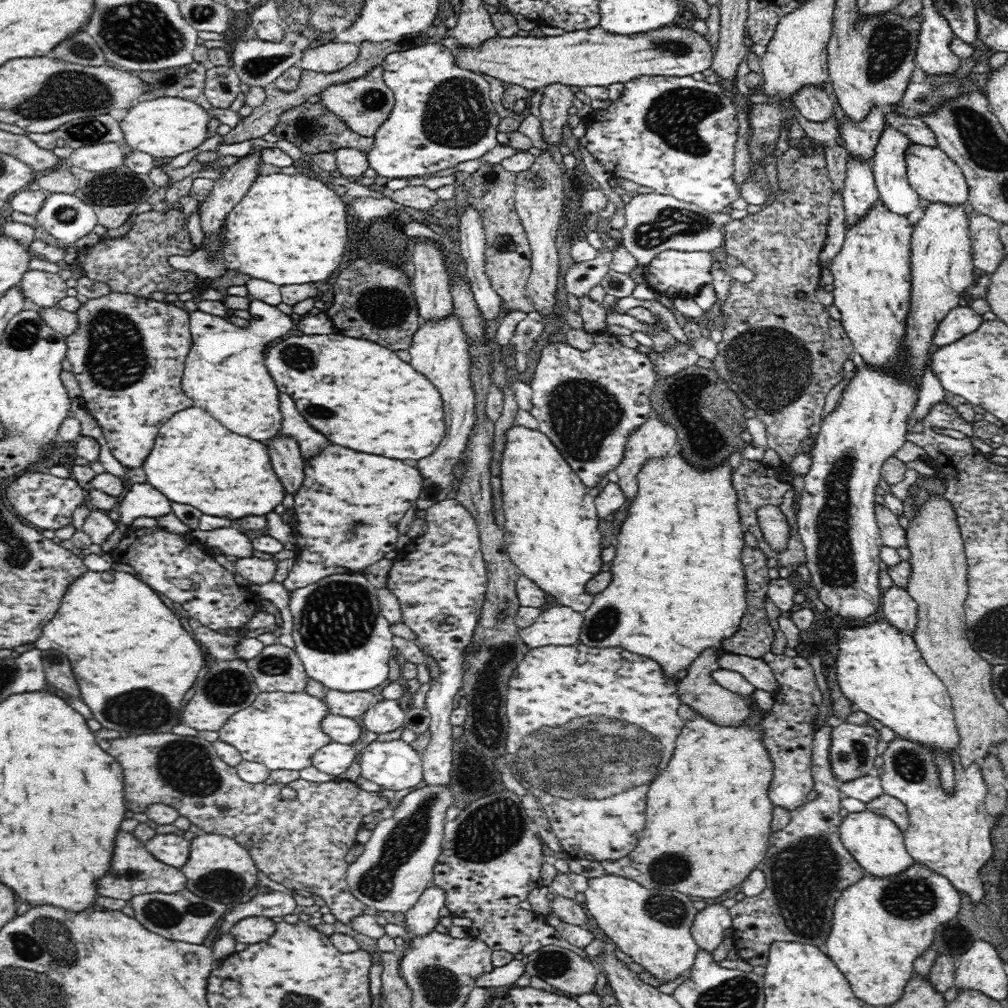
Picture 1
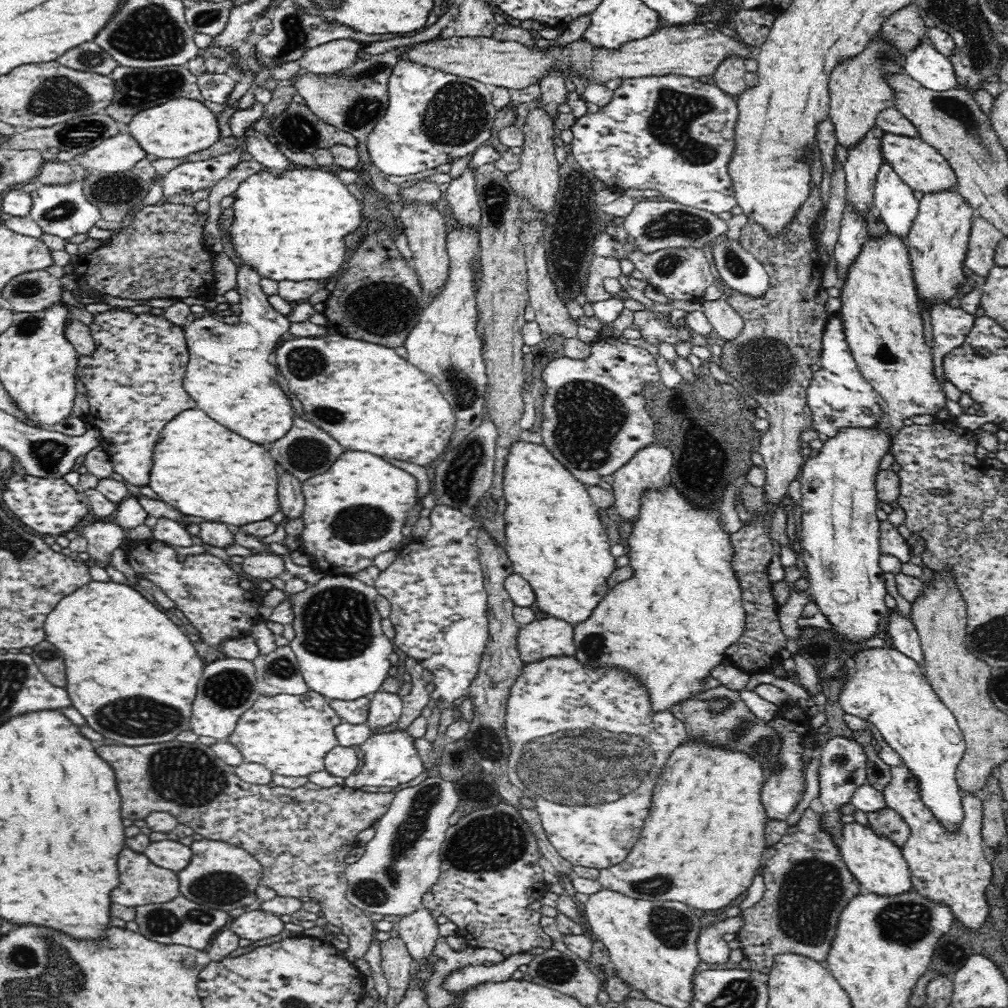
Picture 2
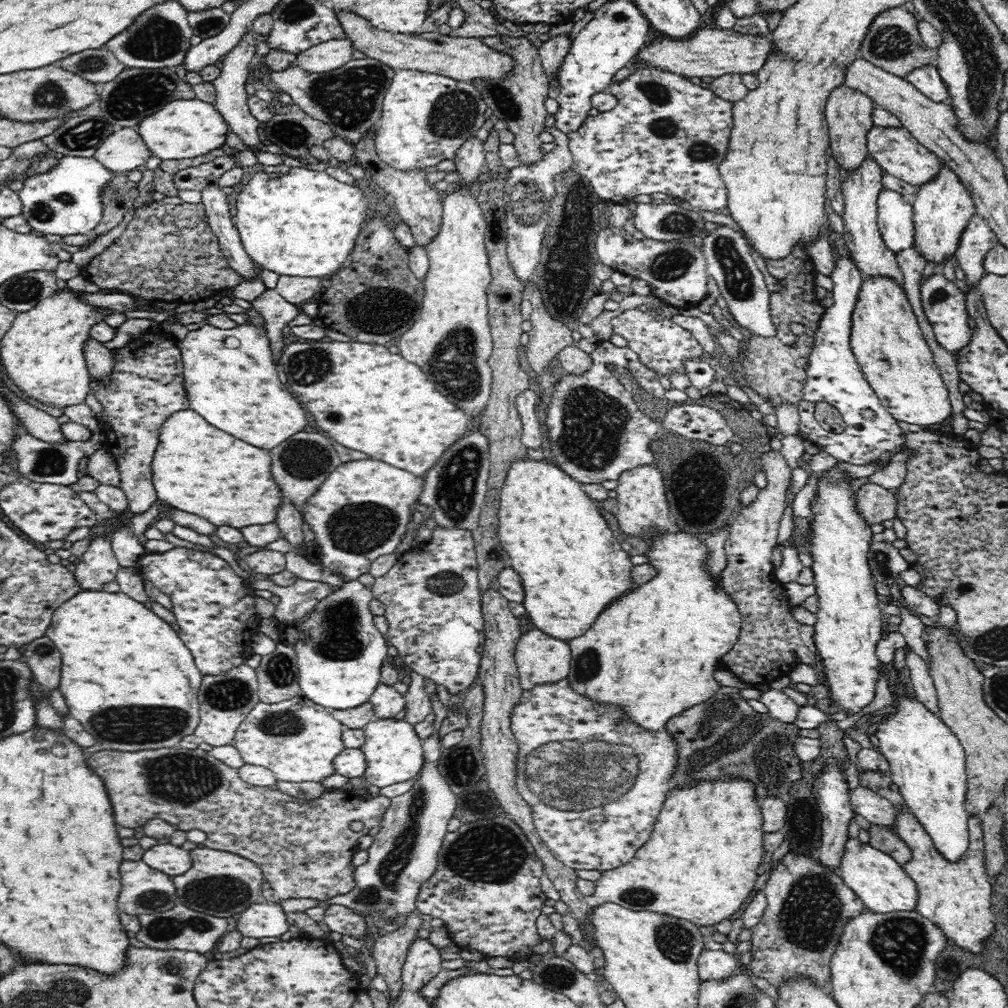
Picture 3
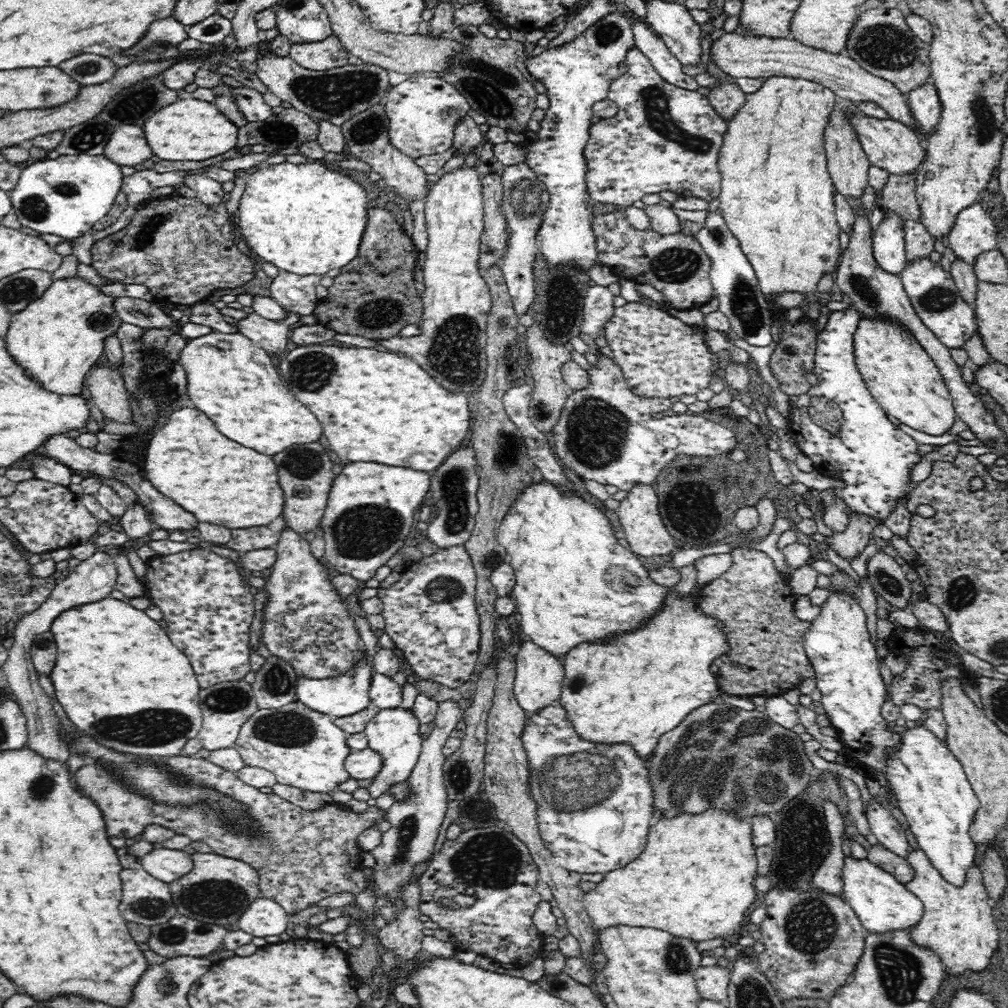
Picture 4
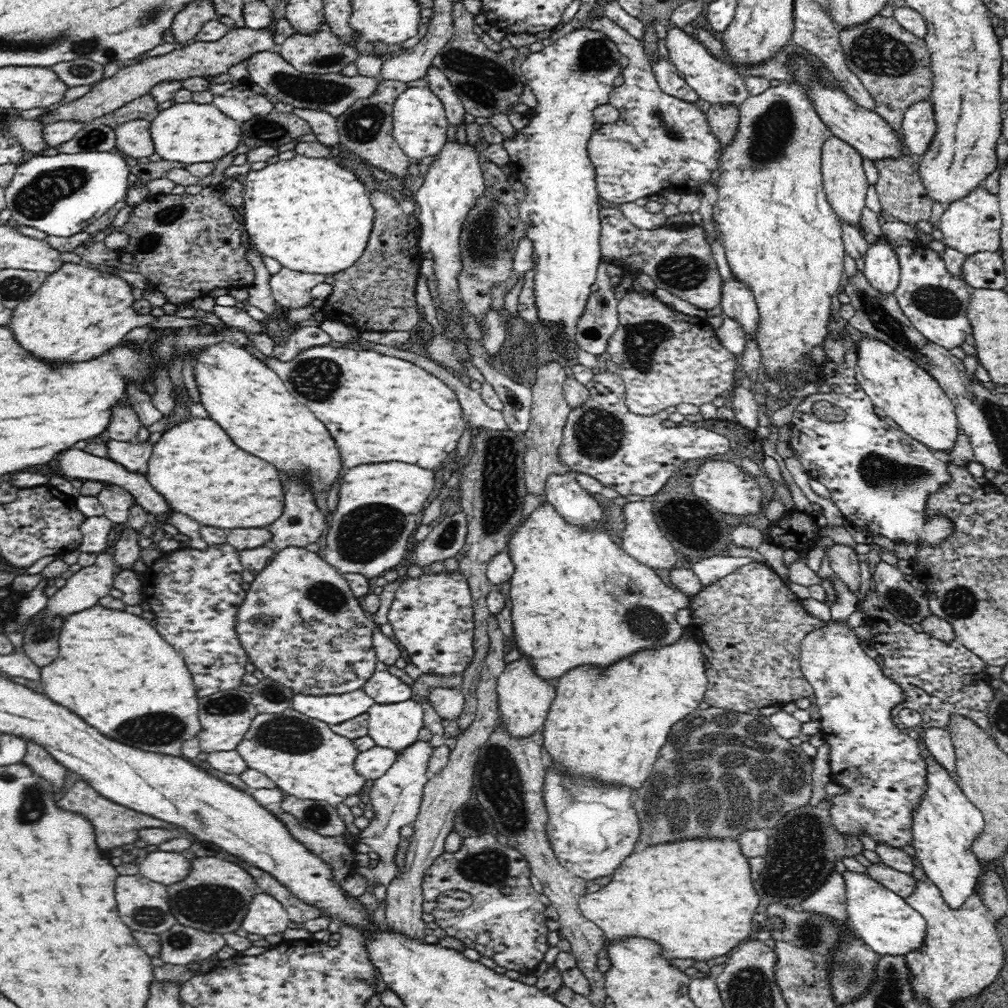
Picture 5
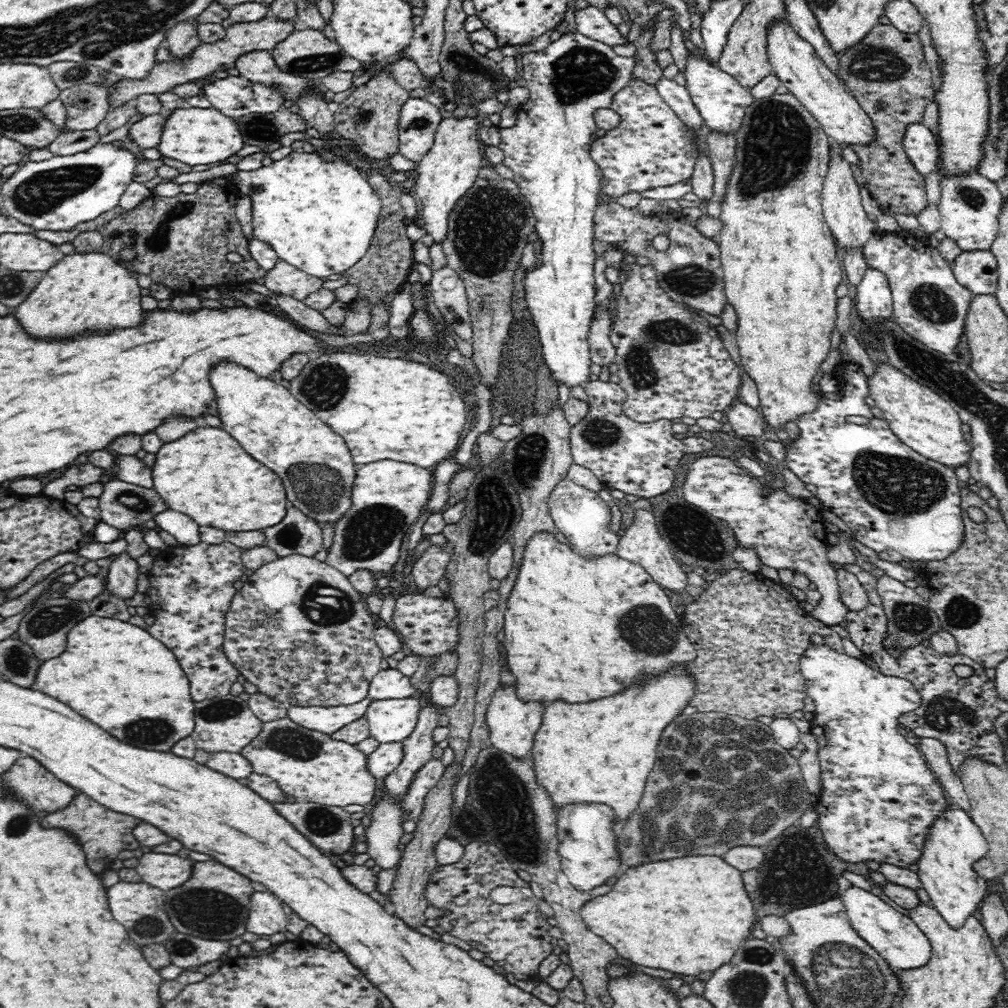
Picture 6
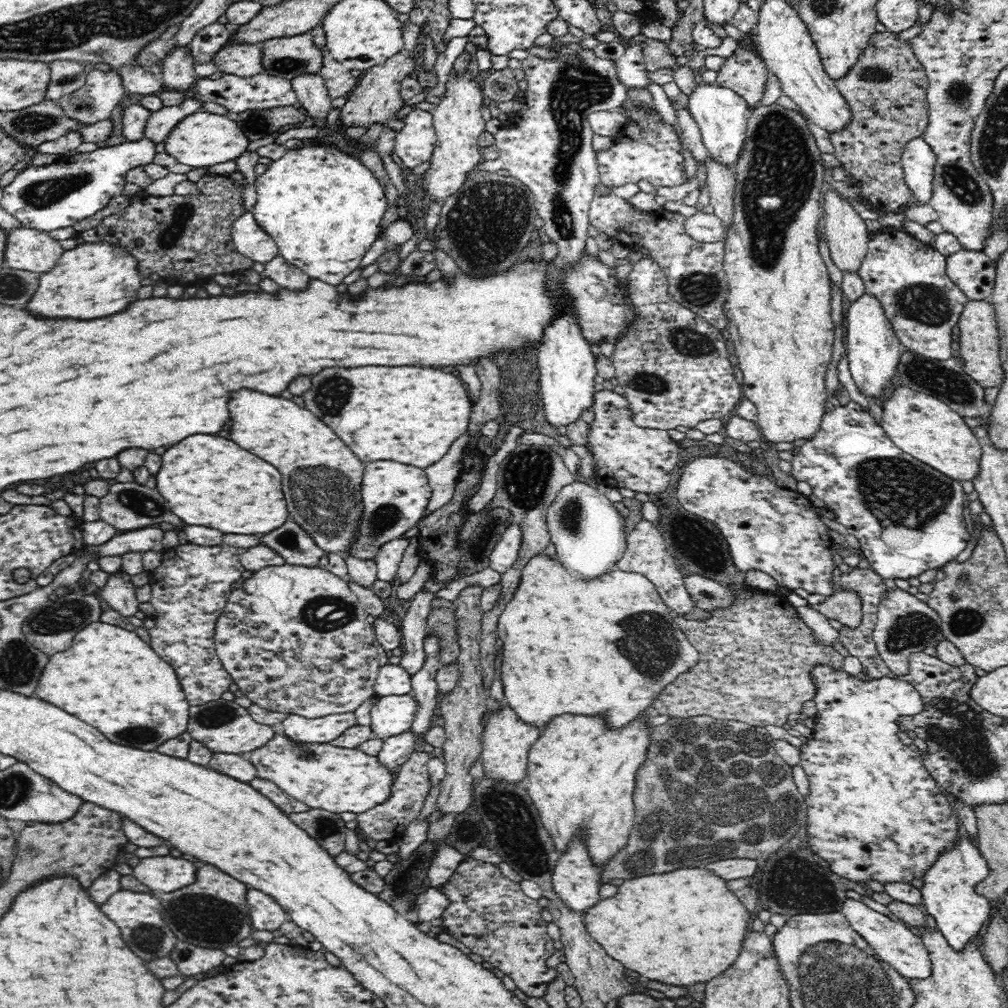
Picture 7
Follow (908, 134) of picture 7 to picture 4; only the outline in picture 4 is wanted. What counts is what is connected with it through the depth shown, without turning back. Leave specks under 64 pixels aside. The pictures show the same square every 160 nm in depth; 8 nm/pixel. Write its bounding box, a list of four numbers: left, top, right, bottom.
[842,7,931,222]

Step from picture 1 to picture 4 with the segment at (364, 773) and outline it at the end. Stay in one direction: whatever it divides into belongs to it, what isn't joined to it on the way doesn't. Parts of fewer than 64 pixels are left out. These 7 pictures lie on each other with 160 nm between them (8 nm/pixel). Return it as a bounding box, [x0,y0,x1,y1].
[365,707,424,803]

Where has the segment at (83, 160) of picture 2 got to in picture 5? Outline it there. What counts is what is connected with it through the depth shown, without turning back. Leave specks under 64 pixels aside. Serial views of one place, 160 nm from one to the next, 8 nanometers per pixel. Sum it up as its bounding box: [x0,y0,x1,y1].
[115,119,155,158]

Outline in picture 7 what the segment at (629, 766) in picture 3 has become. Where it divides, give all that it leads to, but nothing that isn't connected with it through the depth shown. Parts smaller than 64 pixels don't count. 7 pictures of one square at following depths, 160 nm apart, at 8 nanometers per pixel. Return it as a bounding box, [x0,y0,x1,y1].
[552,840,601,916]

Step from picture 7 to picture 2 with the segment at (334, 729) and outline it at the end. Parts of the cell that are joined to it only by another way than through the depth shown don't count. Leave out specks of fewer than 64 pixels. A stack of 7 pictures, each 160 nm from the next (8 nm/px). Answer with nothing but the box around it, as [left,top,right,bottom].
[288,575,395,702]

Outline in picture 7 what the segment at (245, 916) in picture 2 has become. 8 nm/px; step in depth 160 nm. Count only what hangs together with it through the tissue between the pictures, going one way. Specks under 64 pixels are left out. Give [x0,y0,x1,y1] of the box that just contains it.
[246,887,289,930]

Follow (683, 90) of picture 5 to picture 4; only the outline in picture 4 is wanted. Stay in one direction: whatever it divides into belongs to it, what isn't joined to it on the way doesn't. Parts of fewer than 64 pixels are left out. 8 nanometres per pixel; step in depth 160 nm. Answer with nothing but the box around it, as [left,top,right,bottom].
[624,15,699,90]

